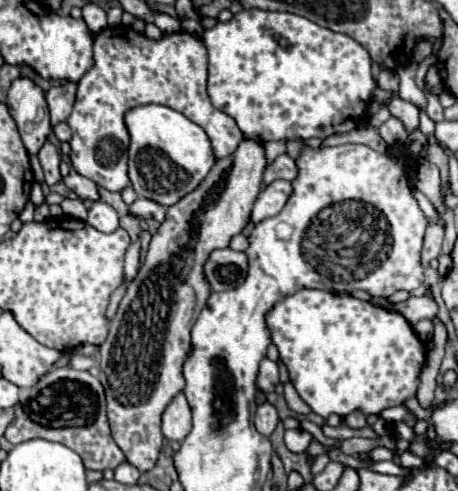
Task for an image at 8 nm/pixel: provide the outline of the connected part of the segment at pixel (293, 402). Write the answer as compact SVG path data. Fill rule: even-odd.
M287 383L287 393L285 393L285 397L287 397L287 405L295 411L295 413L299 413L299 415L307 415L311 409L309 409L309 405L297 395L297 391L295 391L295 387L291 385L291 383Z

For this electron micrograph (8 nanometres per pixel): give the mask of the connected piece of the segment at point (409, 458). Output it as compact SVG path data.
M403 452L399 455L401 465L410 469L421 469L424 465L424 457L416 456L410 452Z

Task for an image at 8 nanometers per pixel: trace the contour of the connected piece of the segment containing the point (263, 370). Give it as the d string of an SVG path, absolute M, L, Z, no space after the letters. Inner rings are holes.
M263 359L261 361L261 367L259 367L259 377L257 377L257 385L261 391L273 391L279 383L279 367L269 361L269 359Z

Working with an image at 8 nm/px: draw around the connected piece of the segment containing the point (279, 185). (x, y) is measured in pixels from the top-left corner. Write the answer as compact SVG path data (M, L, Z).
M273 181L271 185L267 185L267 189L263 189L255 201L255 207L251 211L251 221L261 223L281 213L281 209L291 197L291 191L293 191L291 181Z

